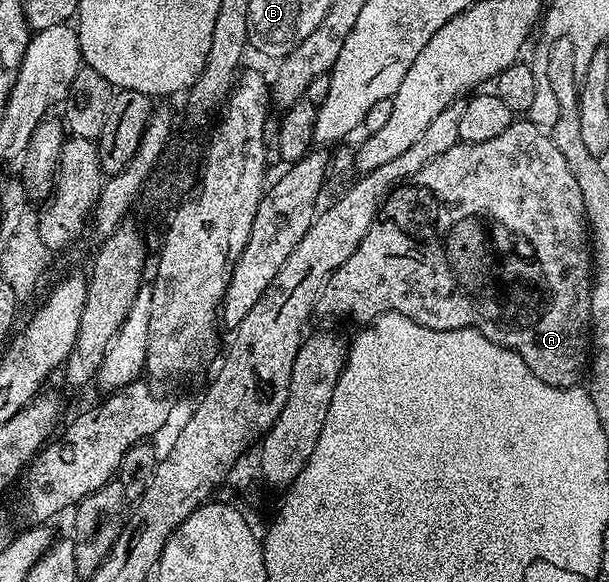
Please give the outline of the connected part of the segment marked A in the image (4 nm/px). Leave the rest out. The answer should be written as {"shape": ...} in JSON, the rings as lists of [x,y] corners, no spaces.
{"shape":[[[515,119],[507,131],[495,135],[495,139],[487,139],[487,143],[461,141],[451,147],[451,151],[443,151],[439,159],[431,159],[431,163],[427,163],[427,167],[423,167],[423,171],[416,173],[411,180],[396,185],[382,203],[367,235],[363,235],[363,243],[355,247],[351,259],[347,259],[343,267],[329,276],[319,298],[319,309],[329,317],[350,317],[357,327],[368,325],[384,313],[398,313],[435,331],[474,329],[491,339],[491,343],[519,354],[523,363],[527,363],[527,367],[535,371],[543,383],[560,389],[571,389],[582,384],[591,361],[592,290],[591,234],[585,219],[583,191],[579,191],[579,183],[575,175],[571,175],[571,167],[567,167],[567,159],[563,159],[563,151],[555,147],[552,136],[528,119]]]}

